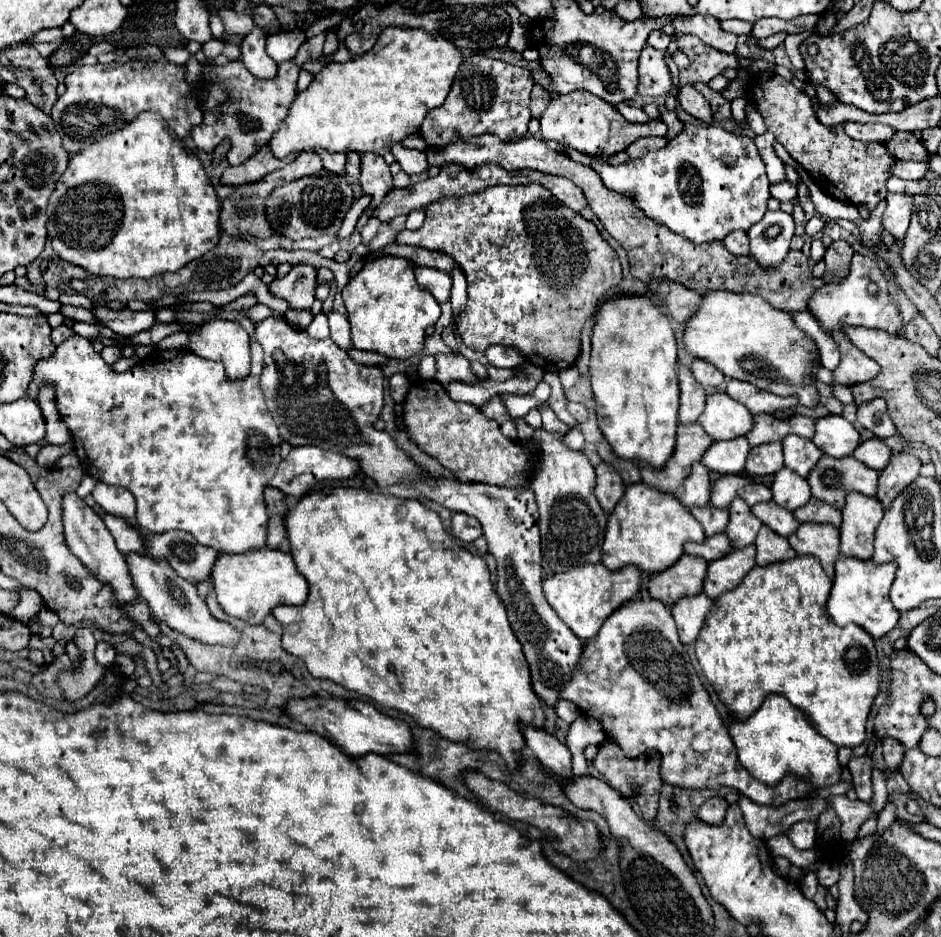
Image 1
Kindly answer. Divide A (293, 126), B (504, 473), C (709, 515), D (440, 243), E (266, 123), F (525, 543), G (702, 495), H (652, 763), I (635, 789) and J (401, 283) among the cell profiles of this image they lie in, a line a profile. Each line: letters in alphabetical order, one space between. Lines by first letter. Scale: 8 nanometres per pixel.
A
B
C
D
E
F
G
H I
J

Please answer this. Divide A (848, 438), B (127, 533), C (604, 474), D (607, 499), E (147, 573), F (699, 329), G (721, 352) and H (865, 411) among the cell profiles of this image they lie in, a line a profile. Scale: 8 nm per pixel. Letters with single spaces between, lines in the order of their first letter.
A
B
C D
E
F G
H

